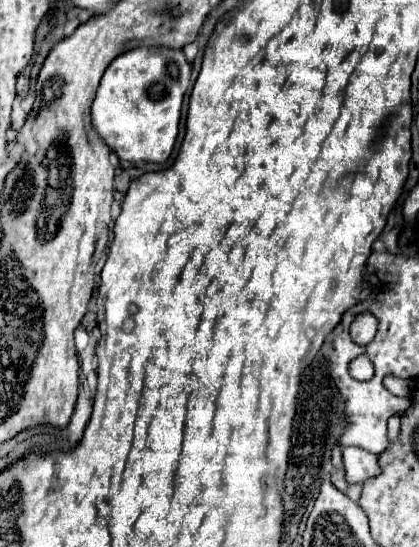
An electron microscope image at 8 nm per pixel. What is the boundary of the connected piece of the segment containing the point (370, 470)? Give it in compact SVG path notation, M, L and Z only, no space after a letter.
M344 447L342 457L344 457L344 467L346 467L346 481L350 485L364 483L380 473L378 455L362 447Z

